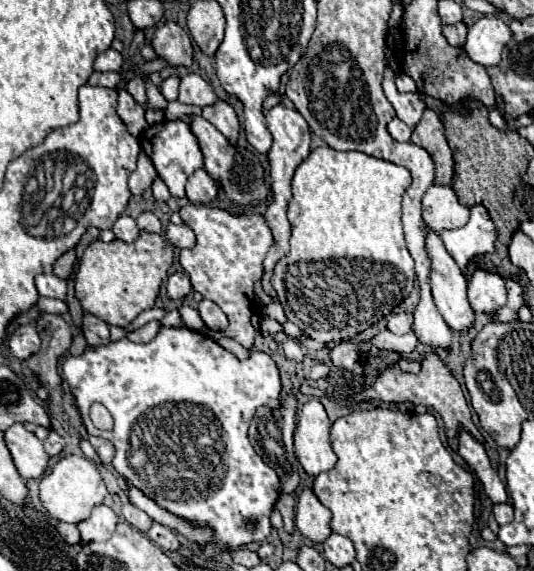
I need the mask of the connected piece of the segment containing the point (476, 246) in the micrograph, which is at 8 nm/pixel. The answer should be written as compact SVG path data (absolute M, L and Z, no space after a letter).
M483 205L471 207L471 219L465 227L441 233L443 245L447 247L451 257L457 261L461 271L465 271L471 257L493 253L495 237L497 237L497 231Z

